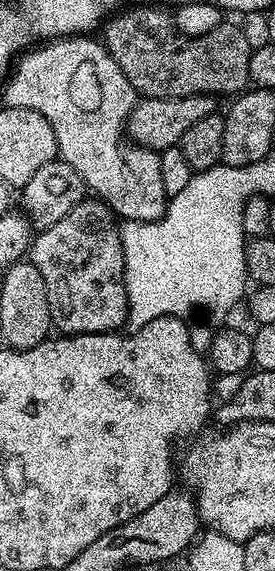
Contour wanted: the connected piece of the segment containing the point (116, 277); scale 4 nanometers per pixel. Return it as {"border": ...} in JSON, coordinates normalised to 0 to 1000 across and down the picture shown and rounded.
{"border":[[[331,343],[313,350],[280,356],[251,371],[251,378],[236,378],[222,385],[207,385],[207,392],[193,392],[178,399],[138,405],[124,412],[113,434],[105,440],[105,457],[135,469],[135,476],[149,476],[149,490],[164,490],[164,504],[178,518],[178,546],[185,548],[185,569],[218,587],[247,585],[382,585],[418,581],[436,576],[444,564],[458,566],[469,557],[462,539],[462,504],[447,497],[447,412],[436,398],[422,389],[425,377],[360,352],[356,347]]]}

